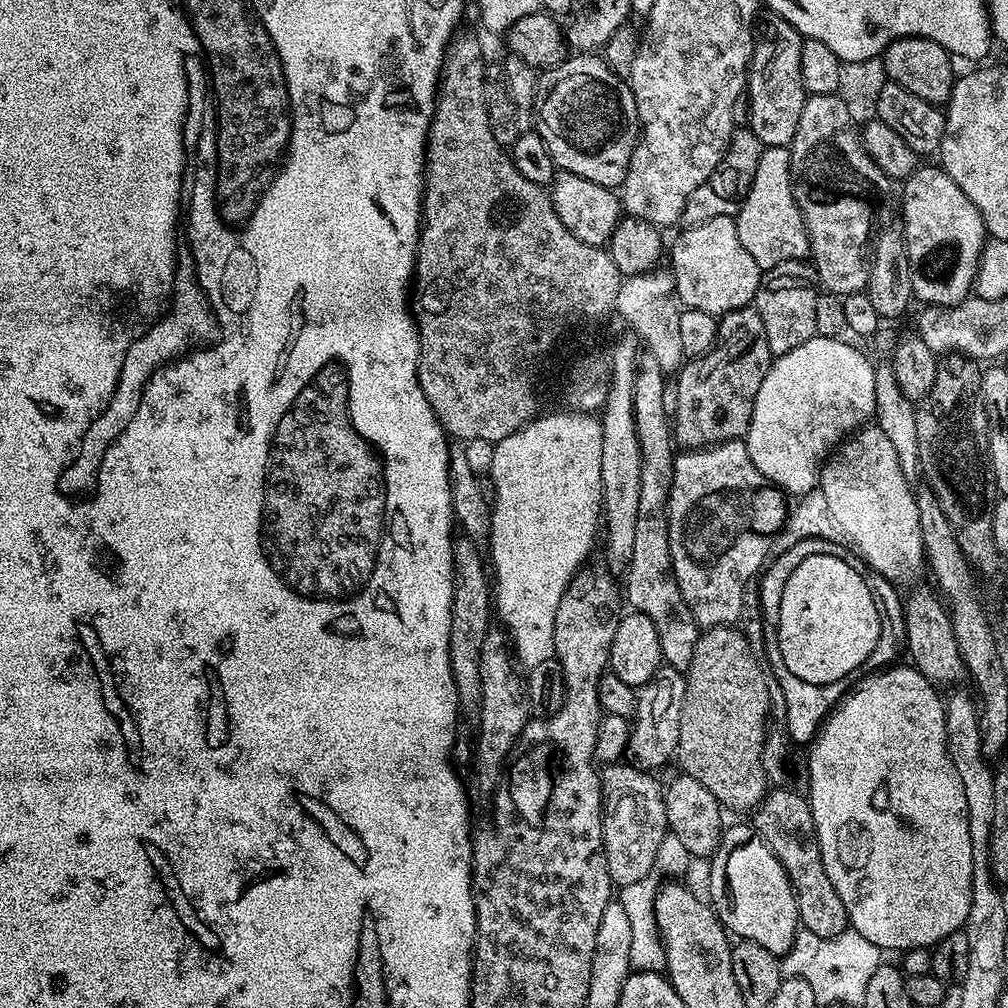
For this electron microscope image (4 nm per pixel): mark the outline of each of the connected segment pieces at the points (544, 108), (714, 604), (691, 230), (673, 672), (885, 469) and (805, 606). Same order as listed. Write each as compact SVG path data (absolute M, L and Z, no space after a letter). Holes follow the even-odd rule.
M569 55L555 68L539 73L534 131L546 142L546 150L550 150L550 158L559 171L578 174L598 182L598 186L619 189L642 136L632 85L615 76L599 55Z
M743 439L727 440L721 444L714 444L706 448L693 448L684 450L676 457L676 465L674 466L674 478L670 486L670 494L668 495L668 541L670 542L670 562L672 563L672 573L678 582L678 590L682 594L682 598L686 602L686 606L690 610L690 614L696 619L696 623L701 629L722 628L732 626L740 620L742 614L742 602L744 601L744 593L749 591L748 584L757 579L758 573L765 567L766 561L769 559L768 551L772 545L773 534L780 531L784 520L788 517L789 505L784 504L785 497L783 495L776 496L772 500L772 496L768 492L763 492L760 487L765 487L766 481L764 475L758 470L758 466L754 466L754 462L748 453L748 445ZM732 520L740 528L732 528Z
M730 216L711 218L701 224L688 224L685 229L670 244L670 271L681 305L706 310L706 314L717 318L725 316L730 310L749 307L755 301L762 270L738 239L735 219Z
M662 666L650 683L639 689L636 710L630 720L632 733L628 743L631 759L645 770L657 770L676 755L682 722L682 702L686 698L686 676L681 669Z
M878 426L861 427L833 451L820 470L818 491L826 494L830 510L838 522L839 535L845 536L843 539L850 548L852 543L851 551L861 556L871 571L882 574L893 582L912 580L920 571L925 571L926 553L918 518L916 493L913 485L902 474L898 454L894 454L894 446L890 446L890 438L886 438L886 434L882 434Z
M811 556L798 566L798 570L794 570L794 574L790 574L782 590L780 622L776 625L782 662L786 662L787 668L797 678L802 678L802 682L838 682L852 676L855 668L864 668L866 658L870 658L880 637L881 623L881 609L871 586L865 582L861 569L850 566L844 556Z

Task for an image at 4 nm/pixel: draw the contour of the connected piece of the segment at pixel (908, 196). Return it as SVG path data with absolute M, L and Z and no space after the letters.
M939 166L917 167L916 171L911 172L907 180L903 181L902 188L904 193L900 196L900 216L904 219L902 231L906 258L910 266L913 297L924 306L937 304L943 308L952 308L955 304L969 299L974 292L978 262L986 239L982 214L978 206L974 206L974 202L970 202L970 198L962 194L958 182L954 182L954 178L946 175Z

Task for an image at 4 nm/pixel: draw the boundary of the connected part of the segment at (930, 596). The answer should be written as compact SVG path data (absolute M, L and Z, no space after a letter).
M916 588L902 600L906 652L908 648L909 654L912 655L911 667L936 686L952 684L960 679L963 681L966 676L964 662L958 642L954 640L954 626L948 617L948 609L943 599L929 588Z

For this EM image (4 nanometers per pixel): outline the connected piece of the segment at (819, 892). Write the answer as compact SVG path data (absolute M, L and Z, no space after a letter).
M776 786L765 795L760 805L754 810L754 827L756 833L770 846L772 853L782 862L788 880L796 895L800 928L807 935L817 936L823 940L832 940L838 934L849 931L850 925L846 906L834 890L826 866L822 866L822 850L818 846L816 823L812 805L803 795L791 792L788 786Z

